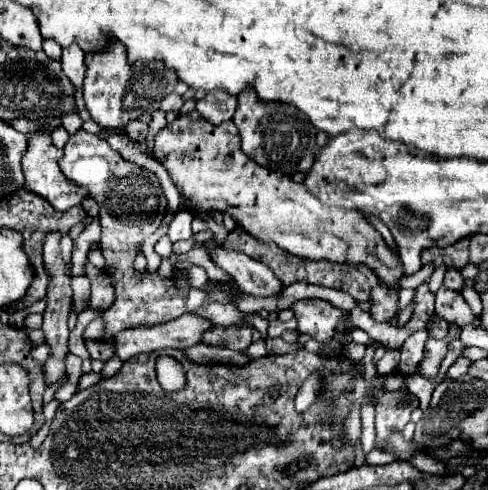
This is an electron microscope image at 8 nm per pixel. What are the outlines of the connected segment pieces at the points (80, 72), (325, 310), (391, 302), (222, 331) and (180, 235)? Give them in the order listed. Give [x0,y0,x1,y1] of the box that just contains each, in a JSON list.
[[62,46,86,86],[292,300,350,342],[370,284,398,322],[204,326,252,350],[168,210,192,242]]

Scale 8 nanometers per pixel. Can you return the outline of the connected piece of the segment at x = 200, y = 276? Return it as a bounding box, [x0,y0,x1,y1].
[188,266,209,289]

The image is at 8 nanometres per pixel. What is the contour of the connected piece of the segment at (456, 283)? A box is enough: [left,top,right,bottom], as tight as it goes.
[444,268,464,290]

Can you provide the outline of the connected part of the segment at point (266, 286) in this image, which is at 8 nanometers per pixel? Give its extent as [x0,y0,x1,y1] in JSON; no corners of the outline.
[210,248,284,296]

